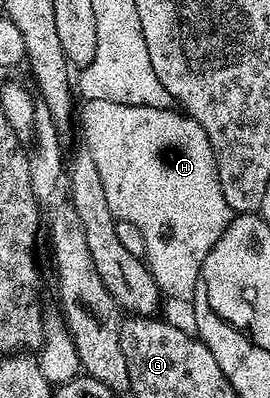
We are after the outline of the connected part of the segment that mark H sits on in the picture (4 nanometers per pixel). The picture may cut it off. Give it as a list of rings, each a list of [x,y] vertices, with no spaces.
[[[109,99],[84,100],[83,104],[83,137],[85,148],[93,157],[97,165],[98,174],[101,175],[102,186],[105,189],[105,199],[111,208],[114,218],[133,223],[137,231],[141,231],[141,239],[145,239],[145,262],[148,271],[152,273],[155,285],[160,294],[167,299],[185,299],[190,302],[195,295],[195,288],[199,282],[201,263],[205,255],[213,247],[225,231],[225,227],[232,219],[229,203],[225,203],[225,195],[221,191],[221,179],[217,179],[217,159],[213,155],[213,147],[209,143],[209,135],[205,135],[205,127],[178,108],[162,109],[161,107],[141,107],[140,105],[126,105],[125,103],[109,103]]]

